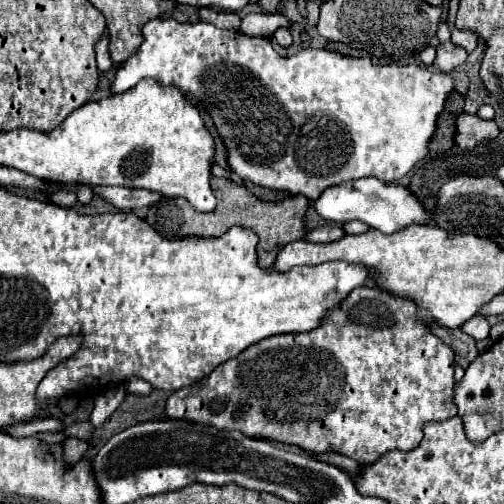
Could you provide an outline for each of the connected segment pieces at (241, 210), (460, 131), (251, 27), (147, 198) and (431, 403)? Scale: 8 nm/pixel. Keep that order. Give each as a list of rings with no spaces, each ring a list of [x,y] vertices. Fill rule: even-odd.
[[[227,179],[227,199],[221,199],[217,203],[217,209],[211,213],[199,213],[193,207],[189,207],[187,201],[159,201],[149,207],[145,221],[159,231],[159,235],[167,239],[179,239],[185,235],[203,235],[203,237],[219,237],[223,235],[229,227],[241,225],[245,229],[253,229],[259,237],[257,245],[258,264],[263,269],[269,269],[275,261],[277,251],[297,239],[303,239],[305,229],[303,229],[303,215],[309,207],[307,197],[295,195],[287,197],[279,203],[263,203],[261,199],[253,197],[245,187],[235,185],[233,181]]]
[[[459,115],[455,121],[455,145],[459,149],[473,149],[483,139],[495,139],[497,135],[495,121],[483,121],[477,115]]]
[[[249,13],[243,21],[241,21],[241,31],[245,35],[253,35],[253,37],[273,37],[273,31],[279,27],[287,27],[289,19],[283,15],[267,15],[267,13]]]
[[[85,185],[85,187],[91,187],[93,195],[99,195],[103,201],[111,203],[113,207],[121,211],[141,209],[159,201],[159,195],[151,191],[139,191],[139,189],[129,189],[129,187],[93,187],[93,185]]]
[[[357,287],[355,291],[349,293],[347,299],[343,299],[343,303],[339,303],[339,307],[333,307],[331,311],[327,311],[327,315],[323,317],[319,327],[305,331],[305,333],[287,333],[287,335],[267,337],[267,339],[247,347],[245,351],[241,351],[237,357],[221,363],[211,375],[207,375],[199,383],[171,393],[167,399],[165,413],[169,419],[183,419],[183,421],[193,421],[193,423],[213,425],[213,427],[219,427],[225,431],[239,431],[251,439],[267,439],[267,441],[277,441],[283,445],[293,445],[293,447],[299,447],[311,455],[335,451],[335,453],[341,453],[345,457],[355,459],[361,465],[371,465],[381,455],[385,455],[389,451],[413,451],[419,445],[419,439],[423,439],[423,425],[425,423],[447,421],[447,419],[457,415],[457,407],[453,405],[453,389],[455,389],[455,381],[453,381],[455,361],[453,361],[453,357],[455,357],[453,349],[443,345],[431,333],[431,329],[427,329],[425,325],[421,327],[417,323],[413,301],[399,299],[399,297],[393,297],[389,293],[383,293],[383,291],[377,291],[371,287]]]

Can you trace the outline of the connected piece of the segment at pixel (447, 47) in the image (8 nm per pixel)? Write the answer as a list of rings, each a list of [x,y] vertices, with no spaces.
[[[447,41],[445,45],[439,45],[439,47],[437,47],[437,57],[435,57],[435,61],[433,61],[433,67],[435,67],[437,71],[451,73],[451,71],[457,69],[459,65],[463,65],[465,59],[467,59],[467,53],[465,53],[461,47],[457,47],[457,45],[453,45],[451,41]]]

